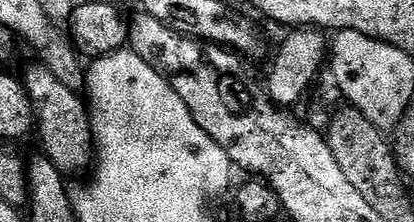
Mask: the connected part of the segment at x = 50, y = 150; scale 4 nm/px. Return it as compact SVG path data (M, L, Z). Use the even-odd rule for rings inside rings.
M41 64L27 68L24 85L30 102L34 105L36 134L42 137L41 153L50 158L52 164L56 164L56 168L63 176L71 176L70 174L76 173L86 161L89 163L96 154L94 131L90 128L90 112L87 103L80 97L79 91L60 84L60 80L56 80L56 76L52 76L50 69Z

